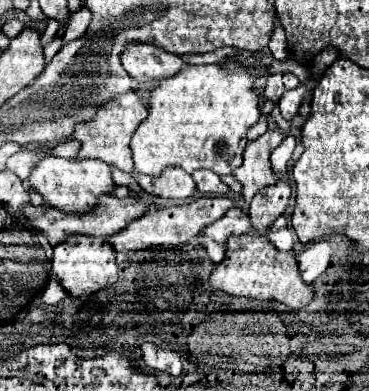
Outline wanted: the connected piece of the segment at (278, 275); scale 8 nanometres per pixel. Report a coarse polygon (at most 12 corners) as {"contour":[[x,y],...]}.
{"contour":[[266,235],[230,237],[214,291],[304,309],[294,255]]}

